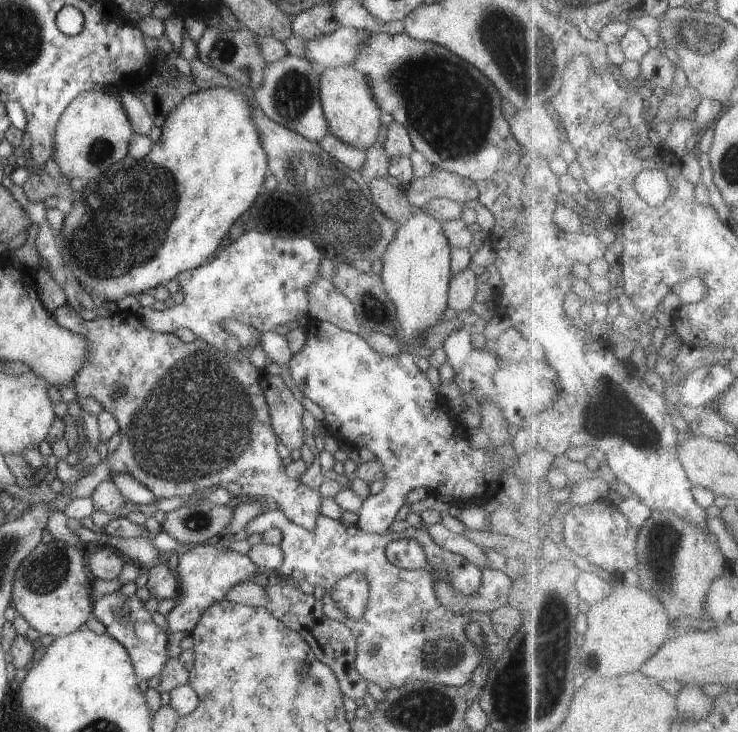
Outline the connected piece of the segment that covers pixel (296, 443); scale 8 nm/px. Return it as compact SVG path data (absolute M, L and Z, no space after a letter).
M260 372L259 384L264 392L271 426L277 438L291 450L300 450L307 432L302 424L304 406L294 397L281 375Z

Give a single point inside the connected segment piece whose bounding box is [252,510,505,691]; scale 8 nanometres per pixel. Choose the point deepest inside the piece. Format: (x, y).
(405, 636)

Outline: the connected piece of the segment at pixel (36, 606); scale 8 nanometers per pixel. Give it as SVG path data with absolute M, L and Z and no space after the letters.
M60 540L41 543L22 560L14 572L11 606L41 636L64 637L85 627L93 616L93 583L84 565L83 549Z

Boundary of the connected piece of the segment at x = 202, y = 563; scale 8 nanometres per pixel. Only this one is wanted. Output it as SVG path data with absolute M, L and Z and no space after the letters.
M221 542L217 544L202 543L193 546L188 552L178 555L178 562L176 573L178 574L178 580L182 582L179 594L182 602L178 602L166 616L166 624L168 624L168 630L170 630L166 649L169 658L176 659L182 653L180 642L184 637L190 635L194 626L197 626L200 616L214 602L222 601L226 596L226 592L232 590L232 586L238 586L246 580L252 581L254 576L259 573L258 568L247 555L244 556L233 550L226 550L224 543Z

